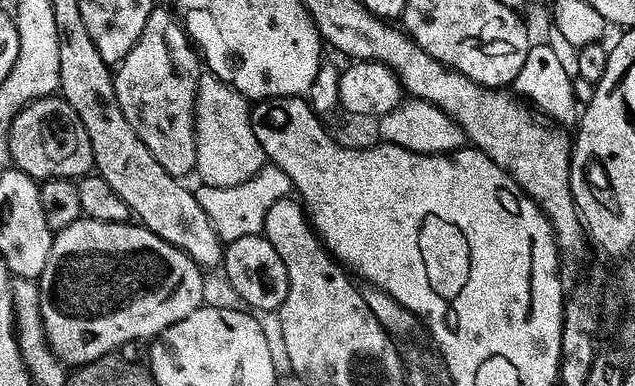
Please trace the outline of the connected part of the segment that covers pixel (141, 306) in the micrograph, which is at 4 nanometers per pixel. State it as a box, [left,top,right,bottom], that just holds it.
[37,219,206,367]

